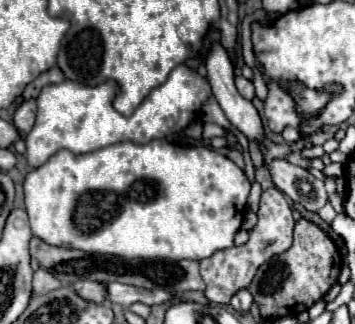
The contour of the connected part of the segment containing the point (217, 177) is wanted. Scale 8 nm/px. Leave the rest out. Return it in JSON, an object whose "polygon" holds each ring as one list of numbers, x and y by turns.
{"polygon":[[168,140,148,144,120,142,90,154,58,150,24,180,24,202,30,228,46,244,120,258,204,260,214,252,234,246,234,236,244,220,250,182,224,154,206,146,180,146]]}

